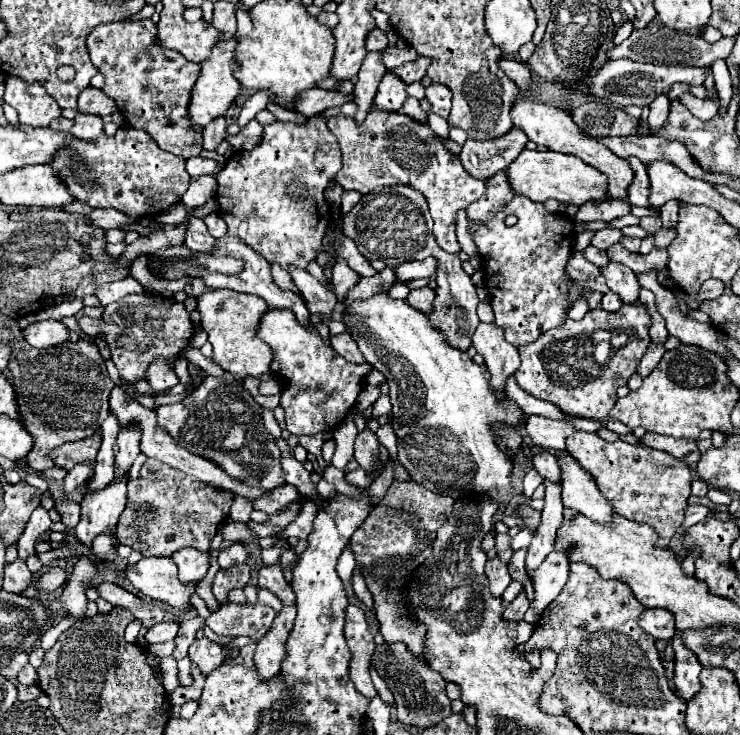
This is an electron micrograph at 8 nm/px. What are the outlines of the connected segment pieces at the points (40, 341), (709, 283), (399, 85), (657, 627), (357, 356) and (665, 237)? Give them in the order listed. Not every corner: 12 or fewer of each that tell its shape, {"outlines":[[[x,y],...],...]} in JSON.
{"outlines":[[[42,320],[22,330],[34,348],[52,348],[70,340],[62,322]],[[706,280],[700,300],[716,298],[724,292],[720,280]],[[386,72],[374,104],[398,112],[408,96],[404,80]],[[650,608],[640,628],[656,640],[676,634],[676,620],[662,608]],[[348,332],[332,336],[332,348],[350,362],[366,364]],[[662,228],[654,234],[656,248],[666,248],[676,236],[674,230]]]}

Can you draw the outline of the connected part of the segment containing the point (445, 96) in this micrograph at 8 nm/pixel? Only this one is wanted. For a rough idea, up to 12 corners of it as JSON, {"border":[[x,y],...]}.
{"border":[[440,84],[426,88],[432,112],[446,118],[450,90]]}

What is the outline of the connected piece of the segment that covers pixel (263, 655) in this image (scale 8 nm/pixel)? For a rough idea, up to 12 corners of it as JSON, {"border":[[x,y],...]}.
{"border":[[296,604],[282,606],[254,656],[264,680],[280,672]]}

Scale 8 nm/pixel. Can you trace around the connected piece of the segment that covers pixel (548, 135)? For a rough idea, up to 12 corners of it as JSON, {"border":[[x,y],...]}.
{"border":[[518,100],[510,116],[532,142],[574,154],[608,176],[620,200],[628,162],[576,128],[560,108]]}

